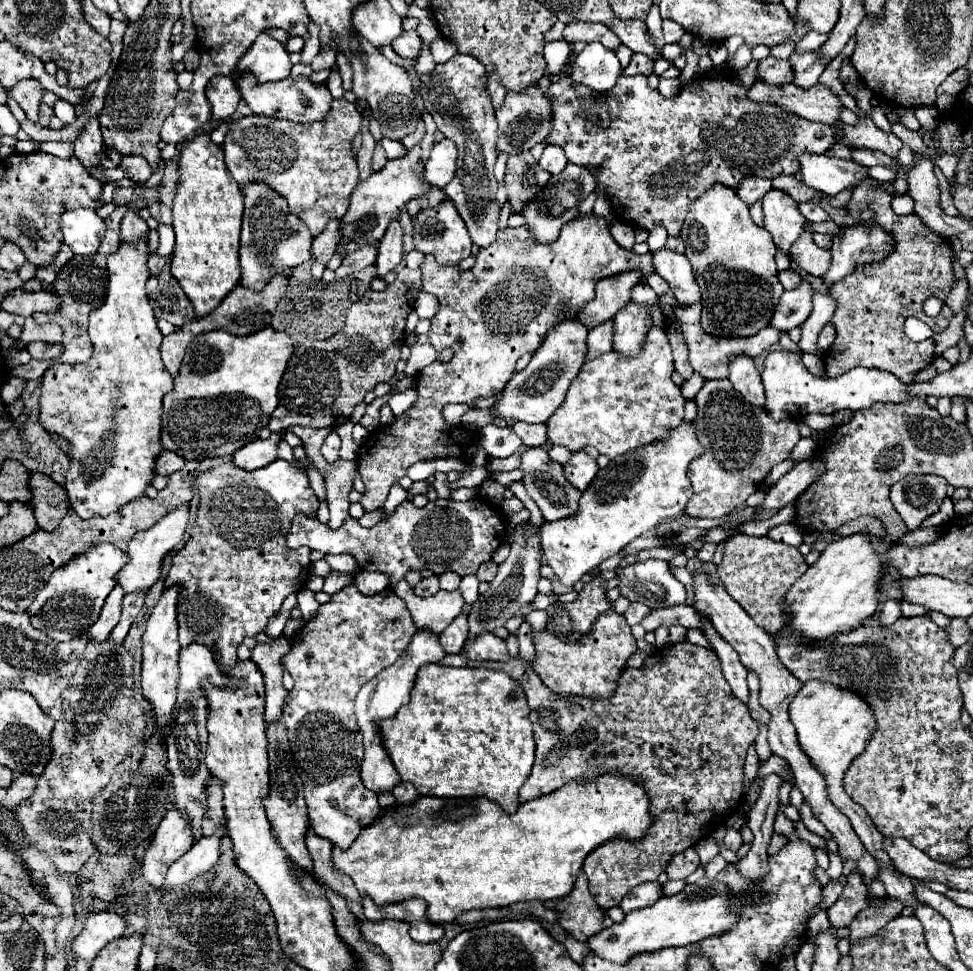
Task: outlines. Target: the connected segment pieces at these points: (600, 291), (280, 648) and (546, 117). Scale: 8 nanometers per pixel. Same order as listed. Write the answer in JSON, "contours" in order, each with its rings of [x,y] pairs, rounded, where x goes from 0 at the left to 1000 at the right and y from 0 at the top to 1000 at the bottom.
{"contours":[[[[642,279],[614,291],[612,308],[599,316],[595,329],[603,337],[614,337],[632,326],[632,322],[649,310],[649,298],[659,289],[659,279]]],[[[289,654],[279,662],[264,662],[258,675],[258,679],[266,685],[272,697],[272,714],[274,714],[272,743],[274,745],[281,745],[289,736],[291,720],[295,716],[291,708],[291,675],[295,675],[295,668],[299,668],[299,658]]],[[[546,88],[542,92],[538,92],[535,96],[531,94],[521,94],[519,106],[509,112],[509,120],[513,127],[511,133],[511,158],[521,158],[521,160],[529,160],[529,158],[538,158],[544,156],[548,149],[552,147],[560,147],[564,135],[566,135],[566,120],[568,120],[568,112],[566,106],[562,106],[560,96],[554,92],[554,88]]]]}

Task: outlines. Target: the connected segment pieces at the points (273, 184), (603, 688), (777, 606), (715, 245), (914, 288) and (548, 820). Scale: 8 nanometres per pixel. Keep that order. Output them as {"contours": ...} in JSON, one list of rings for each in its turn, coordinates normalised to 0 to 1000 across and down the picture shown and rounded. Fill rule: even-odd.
{"contours":[[[[353,100],[342,102],[334,125],[324,125],[320,129],[303,129],[301,125],[256,118],[235,129],[229,147],[231,170],[246,191],[272,186],[279,195],[289,199],[295,205],[299,219],[309,223],[320,236],[320,242],[326,244],[338,226],[353,223],[359,203],[369,188],[363,141],[369,137],[371,125],[373,118],[367,114],[367,108]],[[258,133],[272,133],[276,145],[256,143],[254,137]]],[[[622,629],[612,644],[591,662],[579,662],[562,648],[546,646],[550,681],[548,691],[558,699],[558,703],[575,716],[599,716],[599,718],[626,718],[632,714],[634,699],[642,689],[642,681],[655,670],[653,656],[642,635],[632,629]]],[[[755,551],[745,557],[743,578],[737,592],[747,611],[768,629],[768,633],[788,652],[801,650],[805,644],[805,613],[831,586],[819,563],[797,559],[790,553]]],[[[733,191],[723,203],[710,209],[704,232],[700,236],[700,244],[704,248],[704,263],[712,273],[714,287],[720,296],[720,335],[727,343],[735,343],[735,347],[772,347],[782,339],[790,337],[797,314],[807,300],[799,287],[797,273],[797,250],[786,234],[778,234],[772,228],[770,213],[760,207],[757,199],[745,191]]],[[[891,188],[883,191],[877,197],[875,209],[873,209],[873,219],[875,221],[883,221],[887,215],[895,215],[899,217],[897,228],[901,232],[905,232],[908,236],[912,236],[912,240],[918,242],[920,246],[920,258],[905,271],[895,271],[889,275],[883,275],[877,283],[868,285],[866,289],[858,291],[854,296],[854,304],[860,310],[860,320],[856,324],[856,335],[860,339],[860,349],[856,353],[856,357],[848,364],[848,384],[852,388],[862,388],[866,384],[871,384],[877,378],[899,378],[905,382],[914,382],[920,388],[924,388],[924,392],[928,392],[930,396],[938,394],[940,384],[945,384],[949,378],[953,378],[959,370],[959,361],[961,361],[961,353],[959,349],[951,349],[951,351],[936,351],[930,343],[928,343],[928,333],[932,326],[942,326],[947,331],[951,331],[961,343],[969,341],[975,335],[975,329],[979,326],[979,320],[975,318],[975,314],[967,316],[967,322],[963,326],[953,326],[949,322],[949,312],[955,306],[965,306],[967,310],[973,308],[975,300],[982,294],[982,283],[979,283],[979,256],[975,246],[961,242],[949,228],[945,221],[930,221],[924,223],[918,219],[916,215],[916,201],[905,197],[905,195],[895,195]]],[[[622,796],[609,804],[585,804],[577,813],[570,813],[570,817],[562,817],[558,821],[552,821],[550,825],[535,827],[529,839],[521,839],[511,827],[503,825],[501,821],[484,821],[484,823],[449,823],[449,821],[429,821],[424,829],[410,829],[406,833],[394,835],[392,843],[385,846],[383,850],[375,852],[373,858],[367,862],[367,866],[361,870],[361,874],[350,876],[342,874],[342,891],[350,895],[355,901],[359,901],[365,909],[365,913],[371,920],[377,920],[387,932],[398,932],[398,930],[410,930],[420,924],[431,924],[439,928],[439,944],[443,951],[466,951],[470,942],[484,938],[484,936],[501,936],[501,934],[521,934],[531,928],[562,928],[562,926],[575,926],[587,920],[587,913],[591,913],[593,901],[599,893],[601,883],[612,876],[616,870],[630,866],[630,864],[644,864],[644,866],[655,866],[661,864],[667,856],[667,850],[671,848],[671,841],[667,837],[667,821],[661,808],[653,806],[651,800],[638,798],[638,796]]]]}

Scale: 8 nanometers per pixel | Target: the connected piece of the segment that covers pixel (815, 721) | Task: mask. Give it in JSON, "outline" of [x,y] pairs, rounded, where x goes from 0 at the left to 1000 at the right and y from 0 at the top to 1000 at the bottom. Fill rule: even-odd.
{"outline":[[[831,701],[815,720],[815,724],[811,728],[811,736],[813,736],[813,745],[819,751],[823,771],[831,778],[836,788],[850,802],[850,813],[852,813],[854,825],[862,833],[866,833],[866,837],[875,843],[877,854],[881,856],[889,874],[901,885],[903,893],[918,893],[918,889],[914,887],[914,883],[908,874],[908,860],[899,854],[891,835],[887,835],[885,829],[879,829],[866,813],[868,794],[873,792],[877,780],[887,775],[887,771],[891,769],[891,763],[899,755],[899,738],[895,734],[895,728],[891,726],[891,722],[887,722],[887,718],[883,718],[881,714],[877,714],[873,710],[862,710],[862,708],[850,705],[846,701]]]}

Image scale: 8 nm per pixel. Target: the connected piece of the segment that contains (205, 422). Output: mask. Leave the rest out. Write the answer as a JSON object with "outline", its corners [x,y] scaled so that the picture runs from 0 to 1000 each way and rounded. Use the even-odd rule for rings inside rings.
{"outline":[[[279,335],[250,347],[233,341],[215,341],[200,347],[180,388],[178,403],[168,409],[168,460],[192,475],[207,475],[237,469],[266,452],[266,444],[274,440],[287,415],[287,392],[299,364],[301,353],[297,345]]]}

